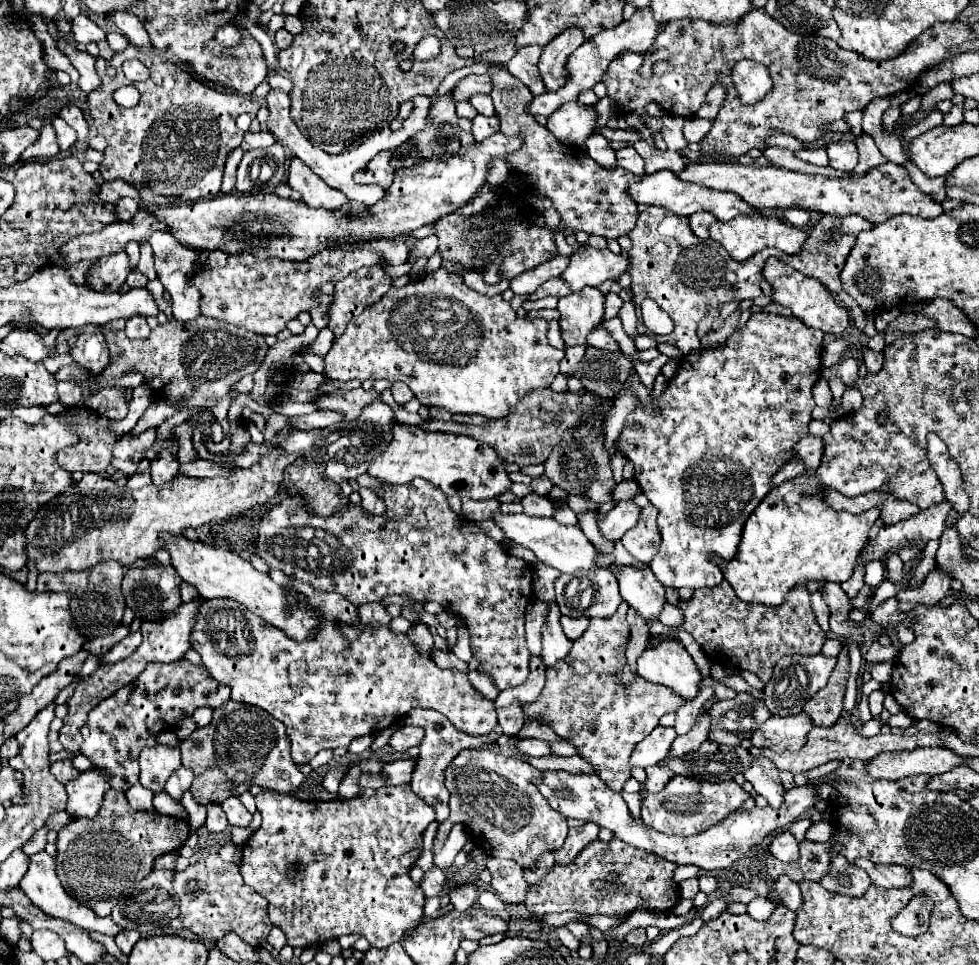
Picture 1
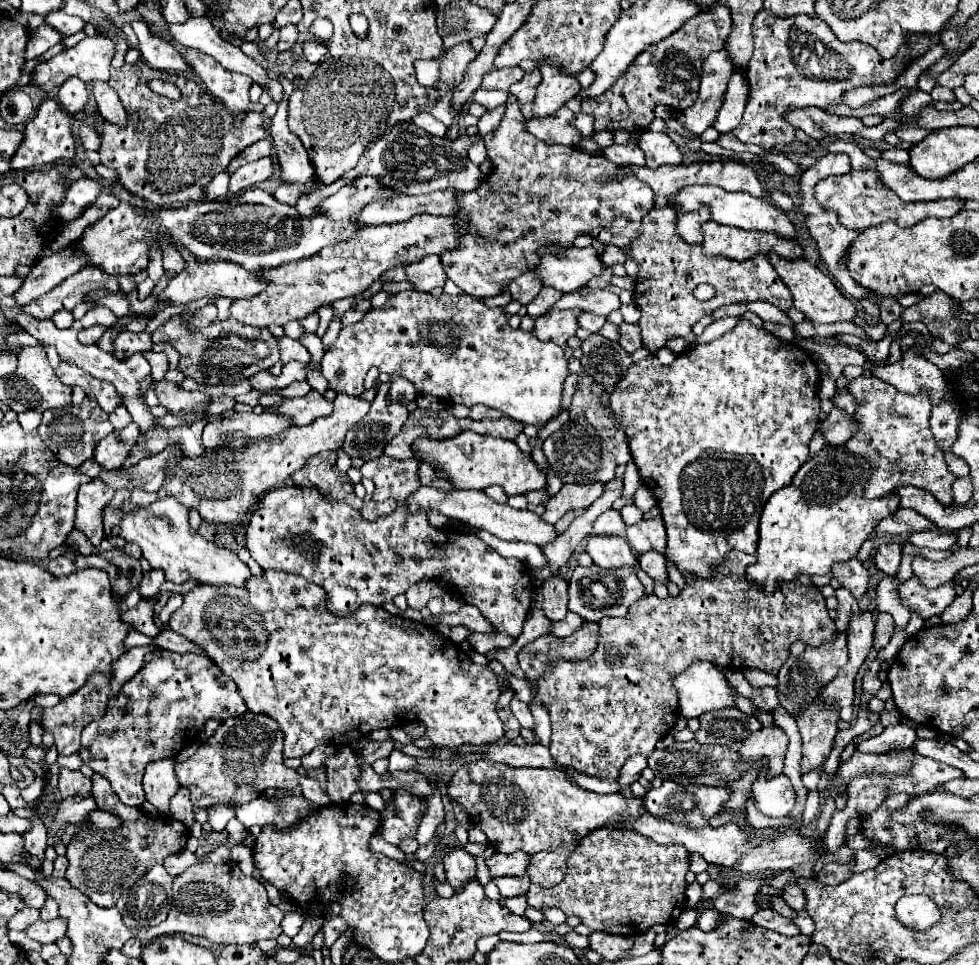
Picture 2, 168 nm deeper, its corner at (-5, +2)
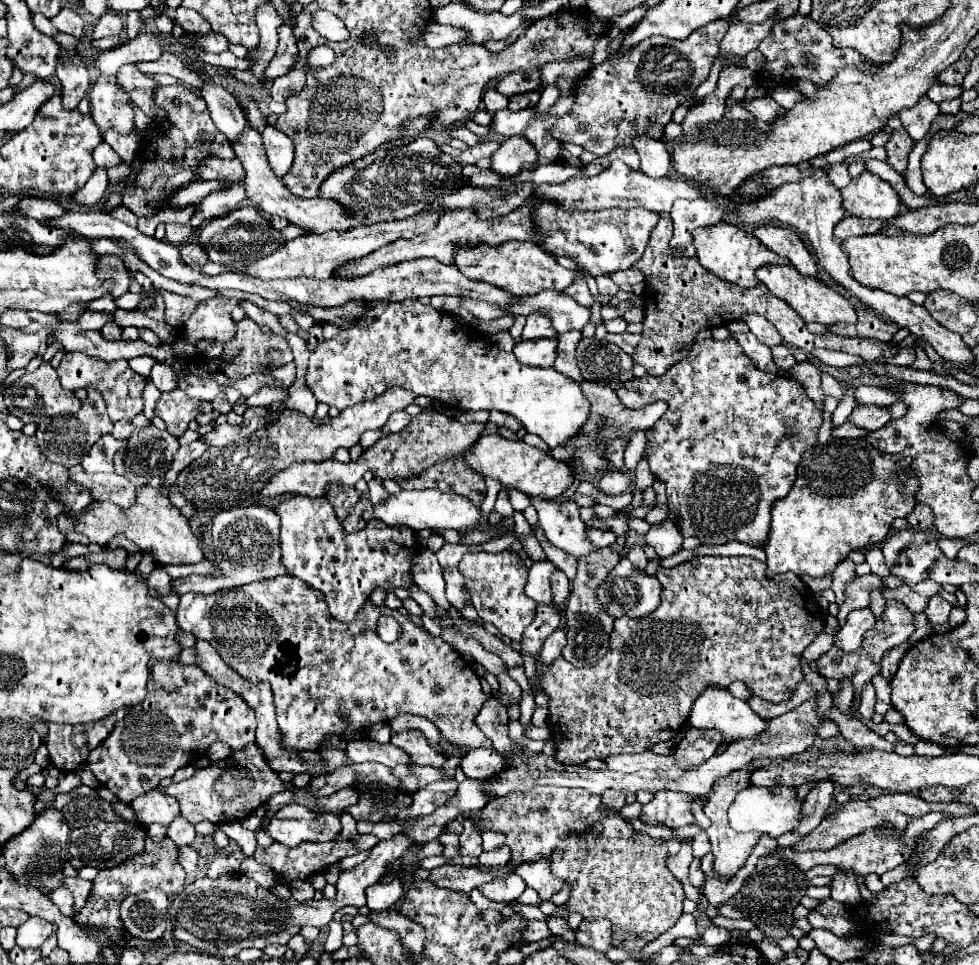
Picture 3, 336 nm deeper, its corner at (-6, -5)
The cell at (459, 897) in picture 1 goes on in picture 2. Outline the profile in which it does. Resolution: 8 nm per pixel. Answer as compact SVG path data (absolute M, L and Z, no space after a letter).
M455 848L449 854L445 854L443 864L445 864L445 872L447 872L447 882L455 890L459 890L459 886L471 882L471 878L477 876L475 858L469 852L465 852L463 848Z

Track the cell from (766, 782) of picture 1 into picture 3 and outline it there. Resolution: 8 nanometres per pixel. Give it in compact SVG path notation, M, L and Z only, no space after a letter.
M784 785L746 787L736 795L734 803L730 805L728 819L734 831L758 831L758 833L768 833L772 839L776 839L798 825L800 807L802 801L796 799L796 791L792 787L784 787Z

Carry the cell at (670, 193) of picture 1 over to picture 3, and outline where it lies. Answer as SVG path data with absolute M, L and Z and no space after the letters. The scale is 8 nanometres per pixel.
M762 225L754 229L756 239L760 239L770 251L778 253L780 257L790 259L790 263L800 271L804 277L814 277L818 279L818 267L814 263L814 257L810 251L804 247L802 239L786 227L776 227L776 225Z

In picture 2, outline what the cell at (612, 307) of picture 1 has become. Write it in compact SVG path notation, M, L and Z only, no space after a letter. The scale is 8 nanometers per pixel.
M581 288L577 292L565 294L548 311L556 308L573 308L573 306L579 306L579 308L589 310L589 312L599 314L599 316L607 316L607 314L621 308L621 300L611 290L593 290L589 294L589 292L585 292L585 288Z

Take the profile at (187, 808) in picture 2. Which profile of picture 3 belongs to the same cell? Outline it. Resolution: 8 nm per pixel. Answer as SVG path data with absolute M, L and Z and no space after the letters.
M176 817L170 825L168 825L168 839L172 839L176 843L176 847L182 845L190 845L194 841L194 827L184 819L184 817Z

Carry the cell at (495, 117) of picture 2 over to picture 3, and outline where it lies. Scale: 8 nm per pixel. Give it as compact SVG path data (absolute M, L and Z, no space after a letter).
M536 107L534 109L522 109L522 111L510 111L502 109L494 115L494 131L500 137L512 137L512 135L522 135L524 129L528 127L528 121L536 117Z

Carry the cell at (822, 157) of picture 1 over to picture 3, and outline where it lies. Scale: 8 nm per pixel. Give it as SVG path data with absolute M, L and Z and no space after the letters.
M870 171L852 179L840 193L846 215L858 219L892 219L902 205L894 187Z

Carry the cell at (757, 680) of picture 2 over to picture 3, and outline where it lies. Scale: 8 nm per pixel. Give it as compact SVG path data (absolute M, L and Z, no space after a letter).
M864 575L864 577L854 577L852 583L846 587L846 599L840 605L837 619L840 626L846 622L846 617L852 609L864 609L870 605L870 589L872 587L880 587L882 591L886 591L886 585L882 583L882 579L878 575Z

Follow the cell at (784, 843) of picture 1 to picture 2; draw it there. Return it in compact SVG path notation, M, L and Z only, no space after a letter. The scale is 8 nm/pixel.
M787 884L787 886L783 888L781 898L783 898L793 910L803 910L803 908L805 908L805 894L803 894L803 890L801 890L797 884Z

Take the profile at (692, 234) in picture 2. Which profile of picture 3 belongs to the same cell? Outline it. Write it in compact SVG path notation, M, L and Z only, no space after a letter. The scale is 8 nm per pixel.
M714 197L714 199L680 199L674 203L670 217L674 223L674 237L670 247L676 257L694 257L696 249L692 245L692 231L698 227L708 227L720 221L720 217L738 205L738 197Z

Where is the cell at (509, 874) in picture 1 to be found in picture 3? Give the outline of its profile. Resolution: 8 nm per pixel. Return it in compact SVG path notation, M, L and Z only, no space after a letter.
M512 873L512 877L504 877L504 881L488 881L480 885L480 893L490 901L514 901L518 899L526 889L526 883Z

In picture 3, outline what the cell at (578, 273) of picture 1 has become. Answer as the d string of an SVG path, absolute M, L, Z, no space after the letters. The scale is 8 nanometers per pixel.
M508 241L498 247L490 247L490 245L460 247L456 249L454 263L466 277L486 281L494 287L510 291L512 295L536 295L542 289L564 291L568 285L574 283L576 277L576 271L560 267L554 255L542 251L534 243L520 243L520 241Z

